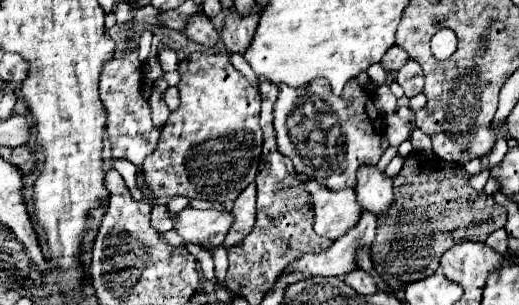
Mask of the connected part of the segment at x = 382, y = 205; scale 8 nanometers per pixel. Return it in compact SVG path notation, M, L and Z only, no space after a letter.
M359 168L357 186L355 186L357 202L363 212L373 212L375 216L387 214L393 202L393 186L391 178L387 178L377 168Z

